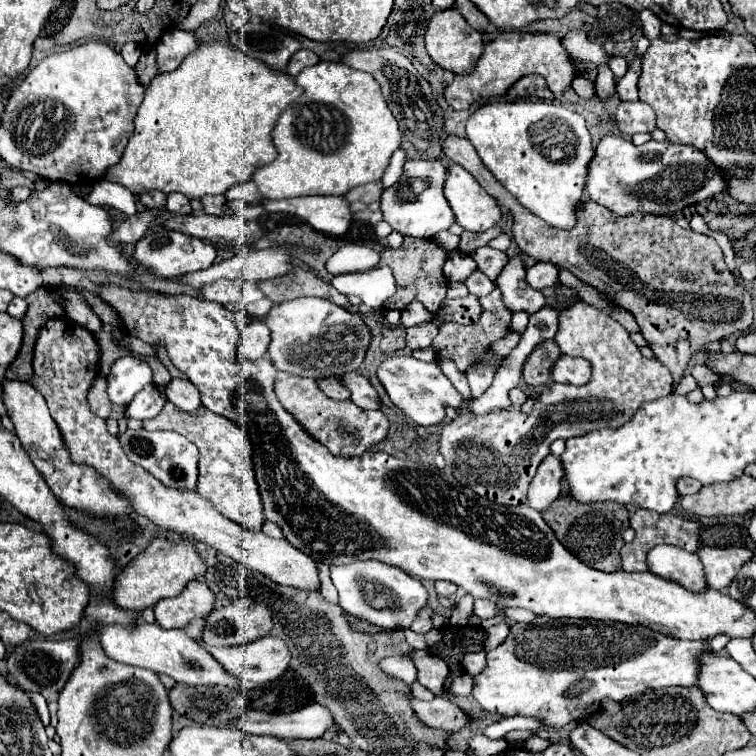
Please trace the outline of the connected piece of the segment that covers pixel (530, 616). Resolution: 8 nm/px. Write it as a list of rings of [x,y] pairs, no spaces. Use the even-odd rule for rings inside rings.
[[[507,608],[504,610],[507,619],[514,622],[530,623],[536,618],[536,615],[526,609],[521,608]]]

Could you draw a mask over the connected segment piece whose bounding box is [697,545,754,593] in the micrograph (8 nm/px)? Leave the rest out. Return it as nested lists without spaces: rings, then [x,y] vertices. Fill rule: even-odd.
[[[708,547],[697,550],[700,561],[704,563],[706,581],[712,589],[726,593],[730,581],[736,577],[738,569],[754,557],[754,553],[746,547]]]

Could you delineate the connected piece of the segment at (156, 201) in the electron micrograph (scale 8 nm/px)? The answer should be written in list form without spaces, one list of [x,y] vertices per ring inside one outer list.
[[[146,191],[140,195],[140,201],[148,207],[148,209],[158,209],[166,205],[166,195],[162,191]]]

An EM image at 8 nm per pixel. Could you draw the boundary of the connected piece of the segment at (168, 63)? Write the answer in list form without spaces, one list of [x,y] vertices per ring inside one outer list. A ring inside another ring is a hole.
[[[170,29],[166,31],[156,45],[158,51],[158,69],[160,71],[174,71],[186,55],[194,53],[200,47],[200,39],[192,31],[184,29]]]

